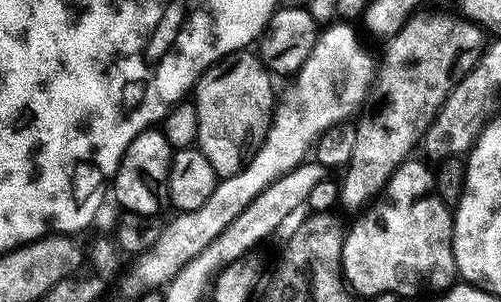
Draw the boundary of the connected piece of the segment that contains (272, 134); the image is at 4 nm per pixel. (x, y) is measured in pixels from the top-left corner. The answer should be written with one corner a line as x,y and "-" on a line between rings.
340,20
328,24
316,35
316,43
310,56
291,79
292,87
285,92
282,101
275,107
272,126
266,132
266,140
248,164
229,178
221,178
216,183
210,200
202,208
185,210
175,215
176,219
165,225
156,243
146,252
148,276
152,280
171,281
171,278
186,265
258,192
270,188
274,180
286,176
295,166
300,165
313,153
316,142
331,126
355,119
365,109
364,101
373,93
378,75
377,59
368,55
362,39
356,35
355,25

